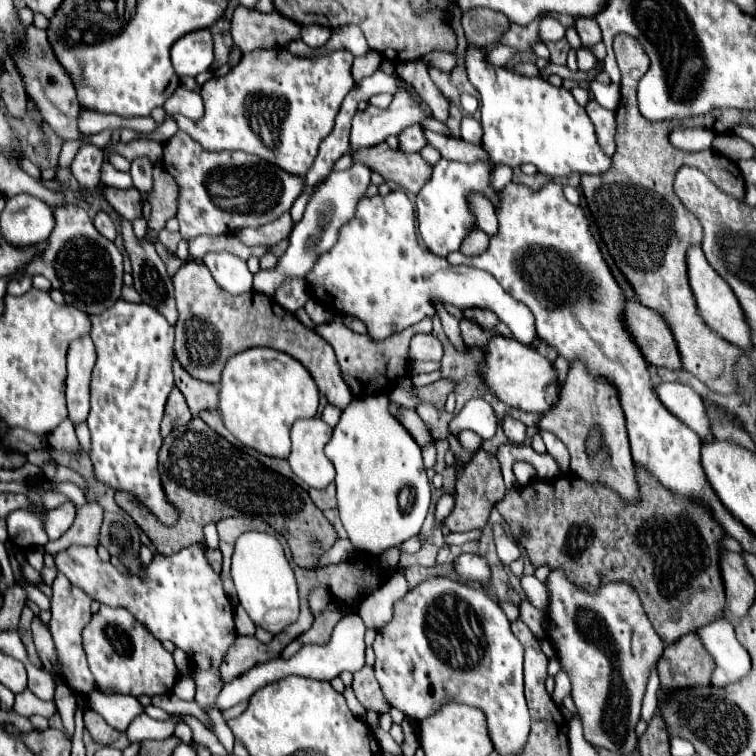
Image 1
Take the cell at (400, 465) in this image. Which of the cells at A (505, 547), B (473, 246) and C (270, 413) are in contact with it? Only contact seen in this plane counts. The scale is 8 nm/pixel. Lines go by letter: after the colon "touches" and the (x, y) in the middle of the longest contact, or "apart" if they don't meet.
A: apart
B: apart
C: apart

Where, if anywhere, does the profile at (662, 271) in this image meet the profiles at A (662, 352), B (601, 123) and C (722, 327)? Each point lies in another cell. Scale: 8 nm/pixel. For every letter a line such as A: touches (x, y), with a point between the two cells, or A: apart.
A: touches (668, 326)
B: touches (616, 132)
C: touches (698, 307)

